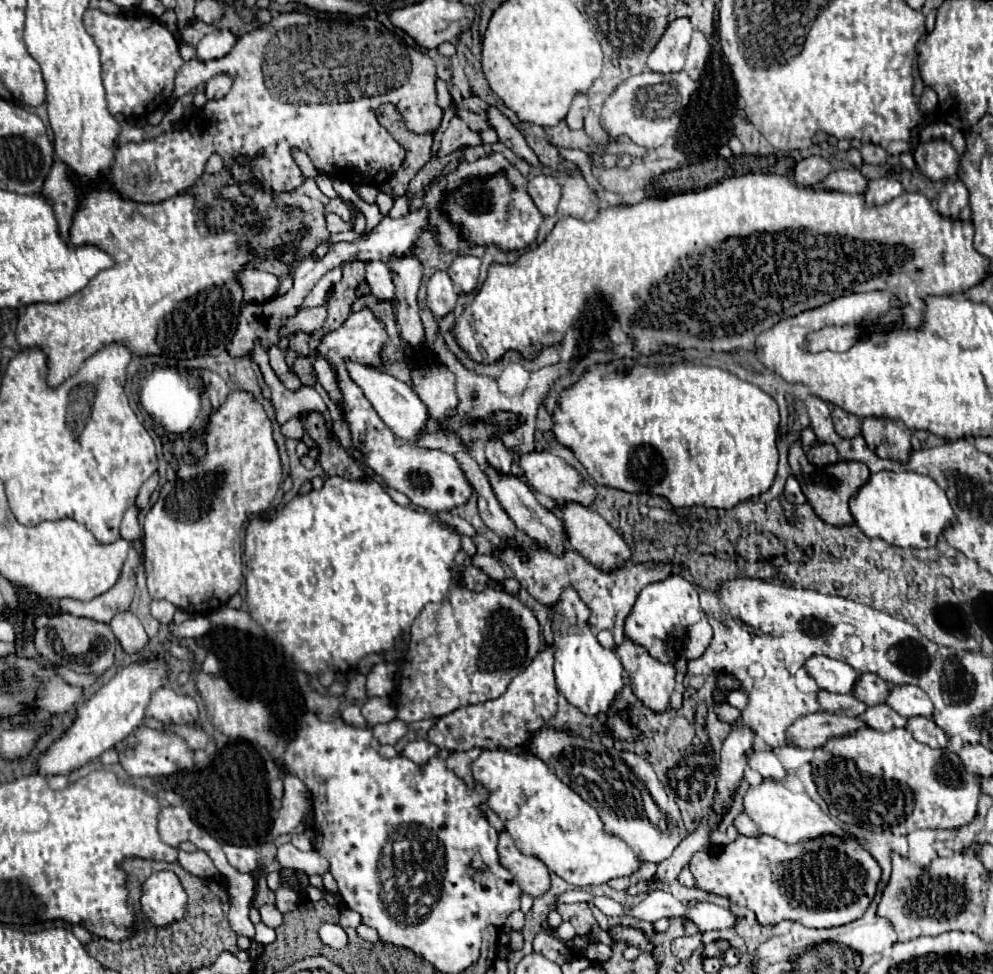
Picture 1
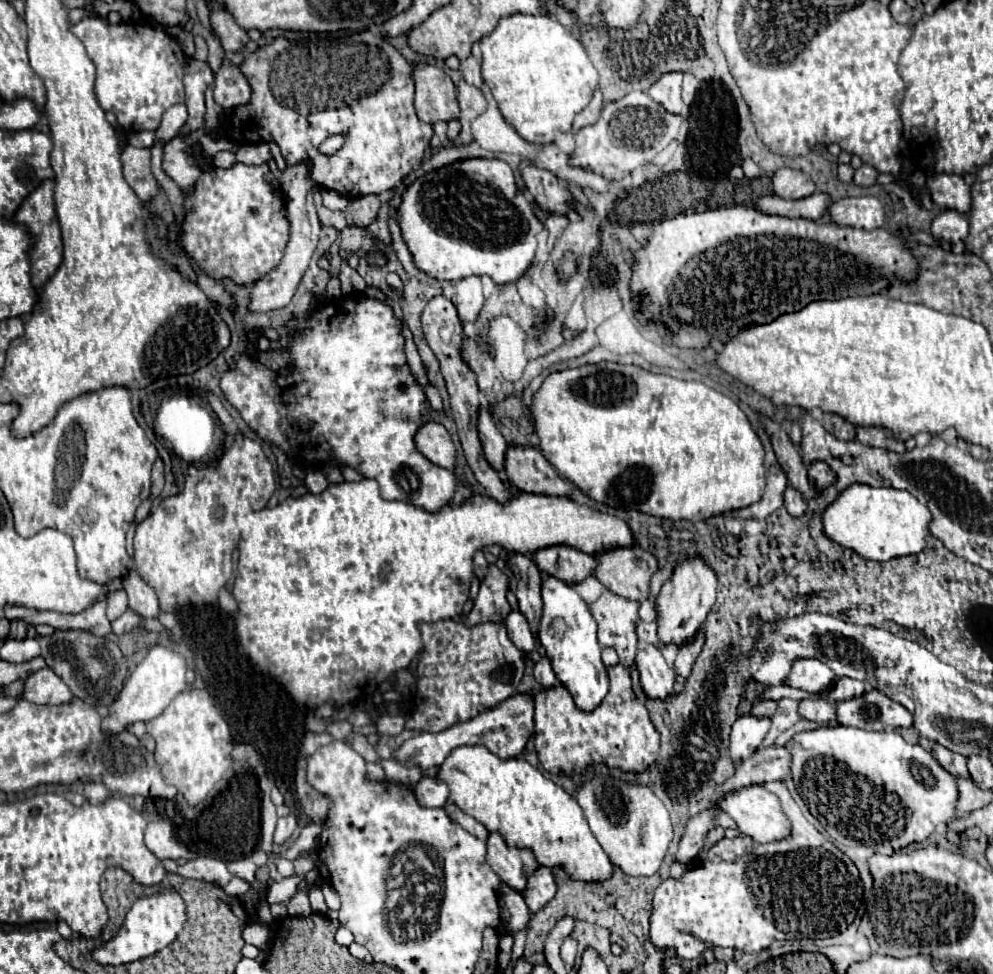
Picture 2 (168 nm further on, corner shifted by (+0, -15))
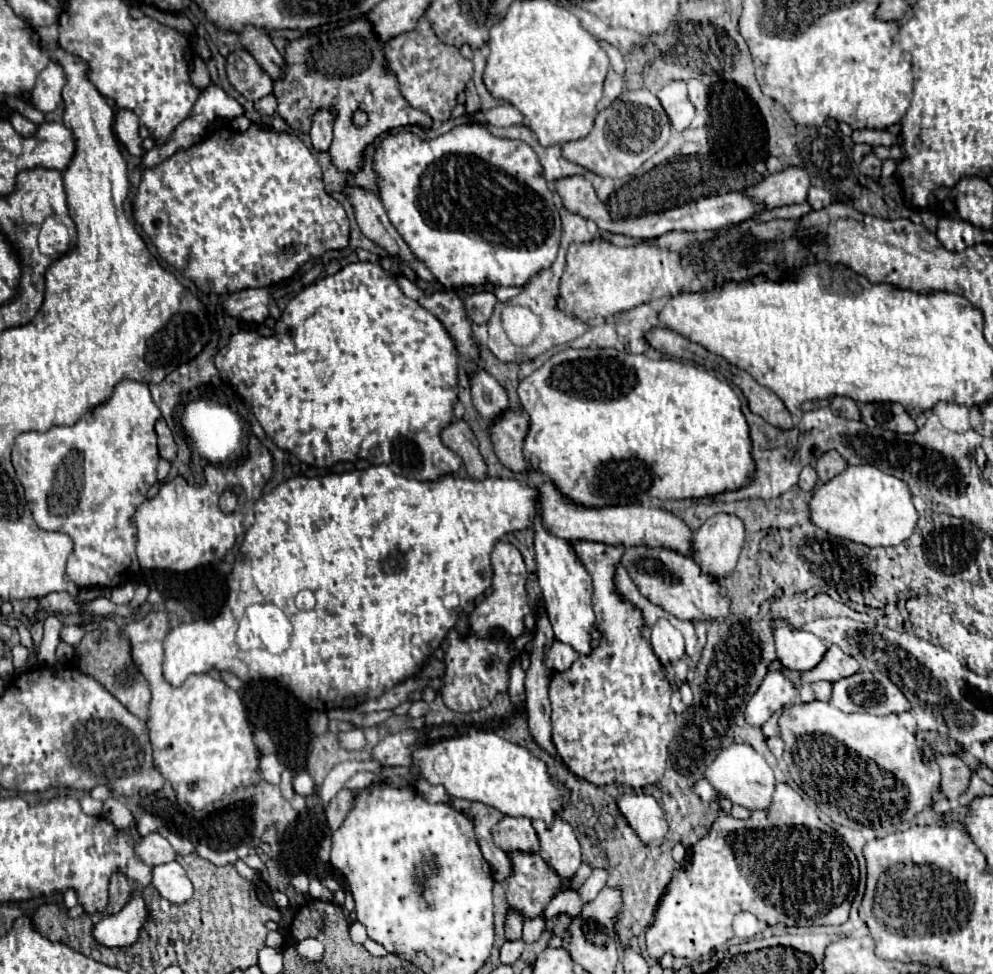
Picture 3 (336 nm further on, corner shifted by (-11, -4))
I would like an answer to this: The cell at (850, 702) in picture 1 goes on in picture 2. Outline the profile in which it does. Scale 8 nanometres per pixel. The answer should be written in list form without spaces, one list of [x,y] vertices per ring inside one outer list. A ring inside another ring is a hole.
[[[825,697],[803,699],[799,703],[799,715],[809,719],[809,721],[817,721],[817,723],[821,723],[821,721],[835,721],[837,719],[837,709]]]

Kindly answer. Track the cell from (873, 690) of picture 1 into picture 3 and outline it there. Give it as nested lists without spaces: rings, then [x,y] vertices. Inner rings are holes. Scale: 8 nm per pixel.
[[[828,644],[828,650],[822,656],[822,660],[818,662],[818,666],[814,666],[812,670],[802,674],[802,682],[804,684],[818,682],[818,680],[836,682],[844,676],[856,674],[858,670],[860,670],[860,664],[856,662],[856,658],[852,658],[850,654],[844,654],[836,644]]]

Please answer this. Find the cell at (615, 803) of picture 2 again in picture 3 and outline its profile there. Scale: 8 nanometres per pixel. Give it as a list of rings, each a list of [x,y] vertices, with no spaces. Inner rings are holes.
[[[624,794],[618,800],[620,812],[626,816],[628,824],[636,830],[640,840],[656,846],[664,842],[668,824],[664,812],[652,796],[644,794]]]

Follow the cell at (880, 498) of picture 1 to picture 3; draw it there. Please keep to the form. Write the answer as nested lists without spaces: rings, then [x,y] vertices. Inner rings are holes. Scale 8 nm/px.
[[[862,464],[848,466],[844,472],[816,488],[810,498],[810,522],[832,536],[870,548],[898,546],[912,534],[918,522],[918,512],[912,504],[908,484],[872,468],[870,464]]]

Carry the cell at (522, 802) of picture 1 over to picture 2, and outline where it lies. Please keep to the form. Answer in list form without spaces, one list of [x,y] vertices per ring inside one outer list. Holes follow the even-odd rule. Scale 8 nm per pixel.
[[[459,747],[441,765],[437,775],[449,785],[449,801],[503,835],[509,847],[531,849],[543,867],[561,867],[569,879],[601,883],[613,877],[613,863],[593,839],[577,801],[525,759],[497,759],[487,747]]]

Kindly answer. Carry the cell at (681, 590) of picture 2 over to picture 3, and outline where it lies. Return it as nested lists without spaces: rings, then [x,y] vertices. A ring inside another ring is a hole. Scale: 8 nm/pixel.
[[[724,512],[714,514],[694,532],[694,560],[704,572],[722,578],[734,570],[744,540],[746,528],[738,516]]]

